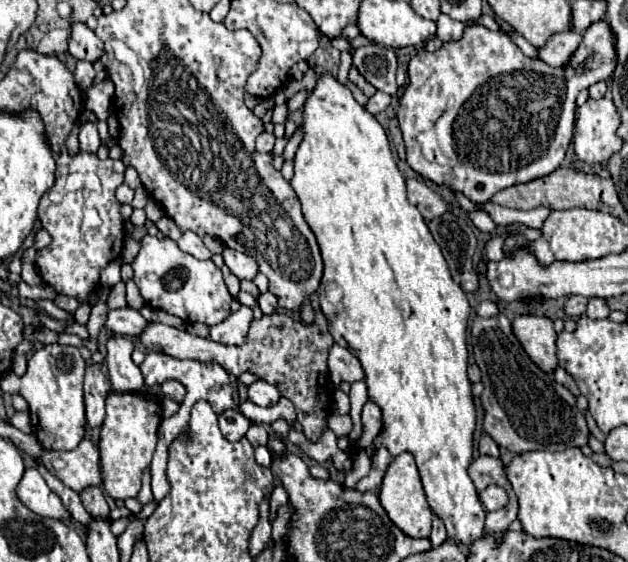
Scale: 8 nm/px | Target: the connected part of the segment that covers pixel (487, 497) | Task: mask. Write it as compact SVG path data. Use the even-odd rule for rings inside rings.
M489 485L485 491L481 491L481 503L487 511L497 511L507 505L507 493L499 485Z

